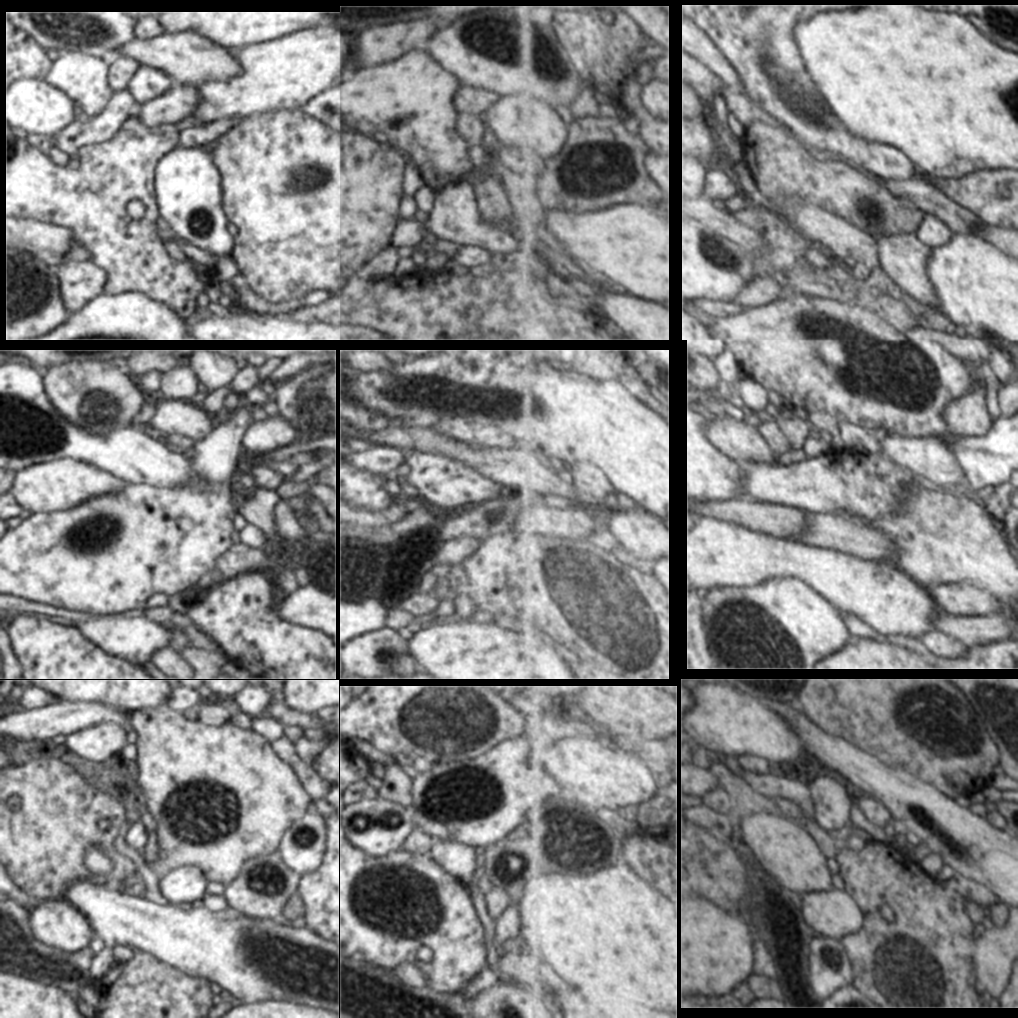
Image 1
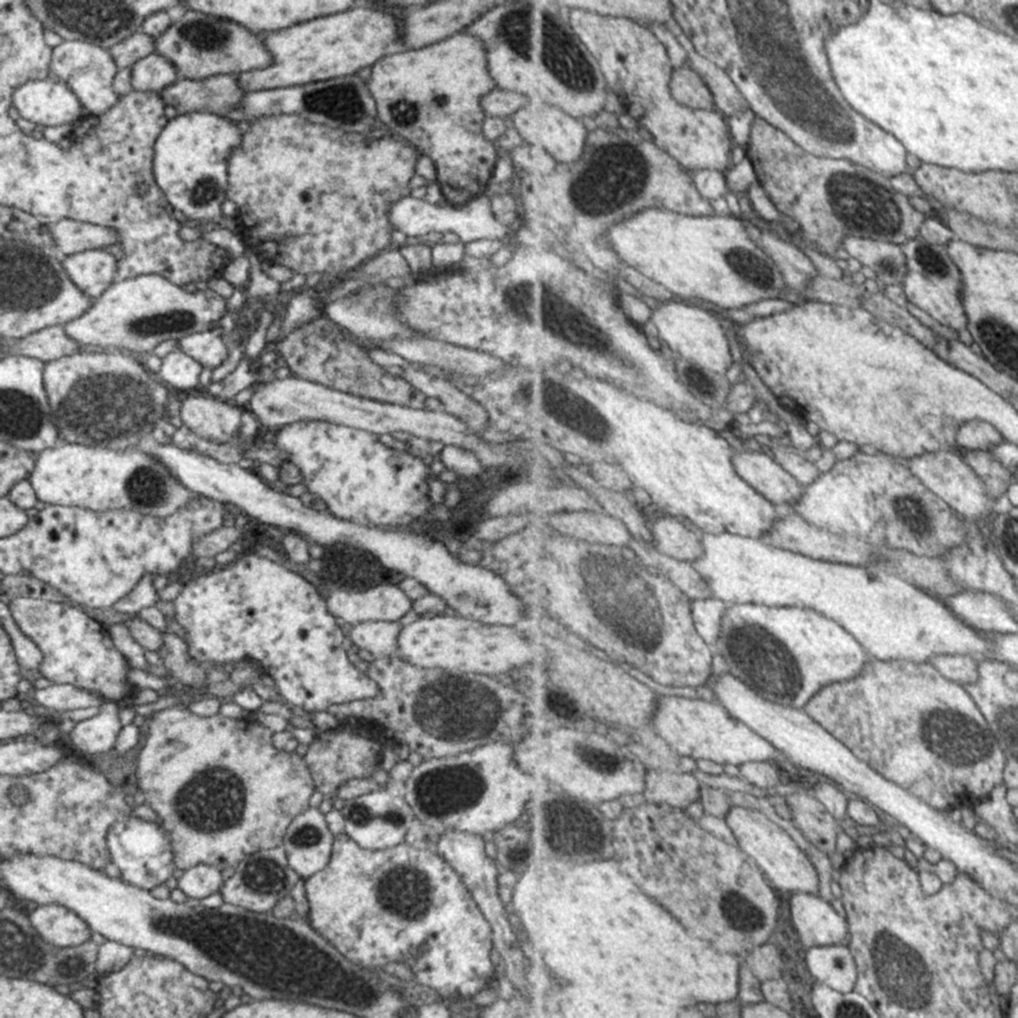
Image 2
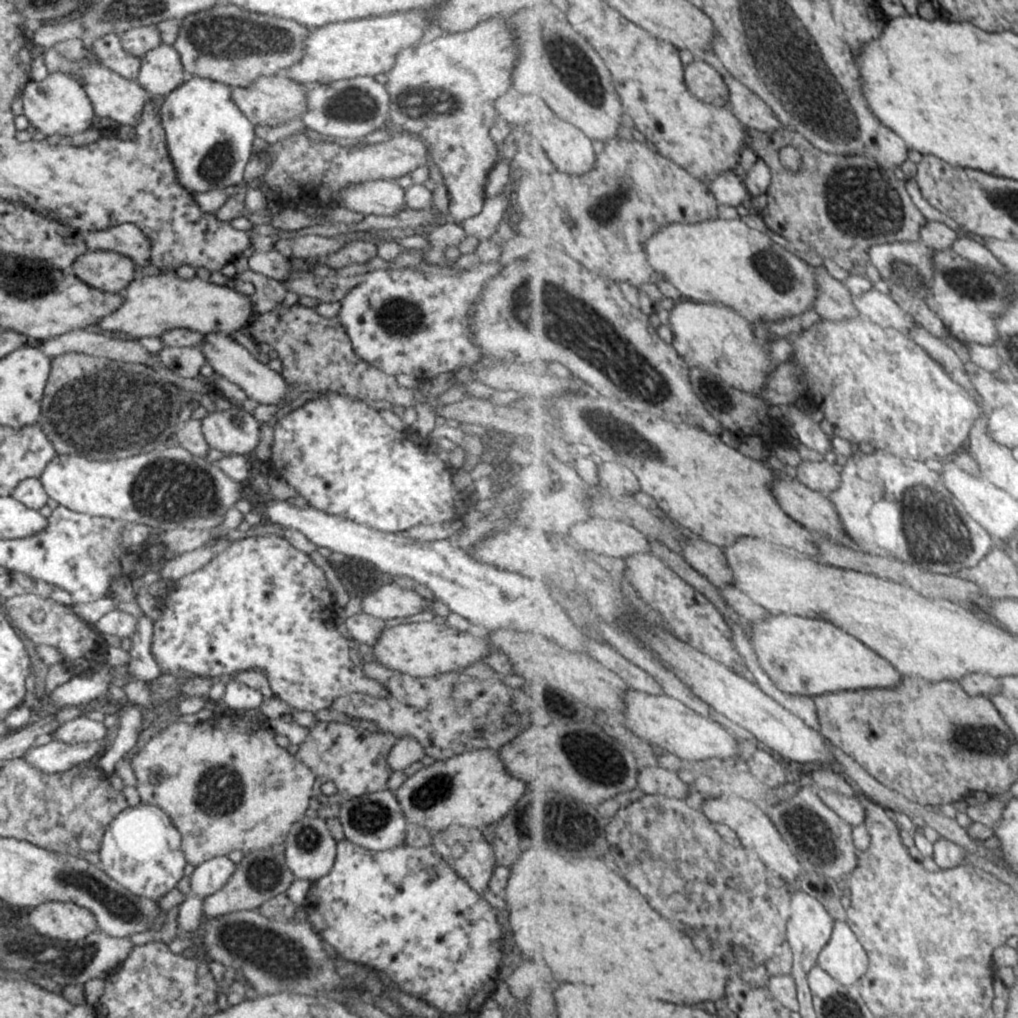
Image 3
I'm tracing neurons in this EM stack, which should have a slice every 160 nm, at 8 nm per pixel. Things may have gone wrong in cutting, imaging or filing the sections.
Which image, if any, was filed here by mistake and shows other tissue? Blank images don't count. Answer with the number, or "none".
none

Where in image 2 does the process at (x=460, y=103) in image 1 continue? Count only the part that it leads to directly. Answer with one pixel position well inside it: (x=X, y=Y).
(x=499, y=103)

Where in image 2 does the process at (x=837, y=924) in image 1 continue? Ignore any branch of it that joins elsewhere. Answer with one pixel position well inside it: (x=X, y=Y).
(x=817, y=923)

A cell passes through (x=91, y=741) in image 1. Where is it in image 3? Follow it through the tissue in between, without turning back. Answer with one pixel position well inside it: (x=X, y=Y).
(x=81, y=730)

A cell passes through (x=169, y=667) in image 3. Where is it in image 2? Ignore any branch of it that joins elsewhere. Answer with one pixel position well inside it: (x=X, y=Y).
(x=255, y=610)

